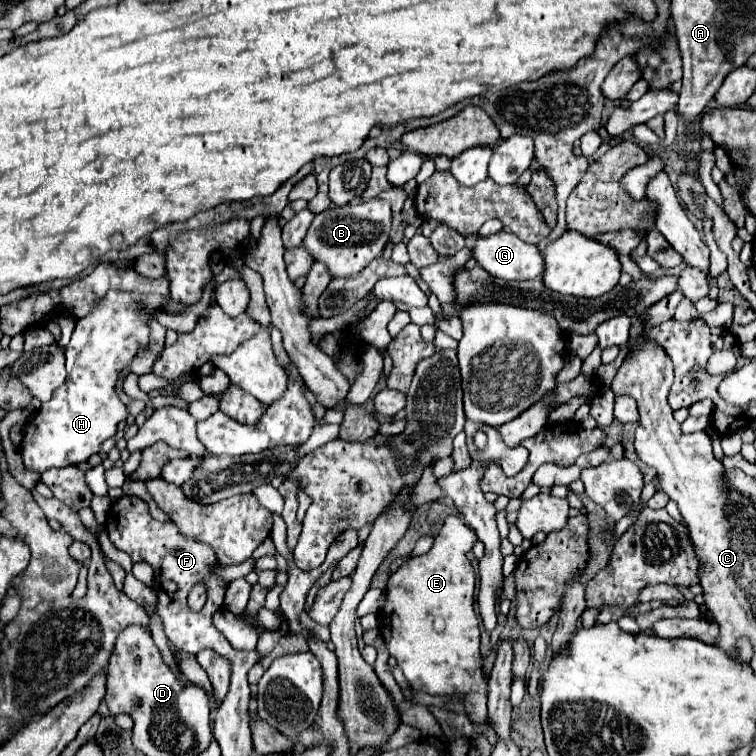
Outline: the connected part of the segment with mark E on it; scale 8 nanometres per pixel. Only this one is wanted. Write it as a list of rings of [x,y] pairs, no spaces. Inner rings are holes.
[[[448,515],[432,549],[420,557],[412,557],[398,571],[392,573],[386,587],[386,605],[378,613],[380,635],[390,651],[396,657],[398,667],[404,677],[416,691],[430,695],[458,695],[466,715],[474,725],[488,725],[488,681],[482,671],[482,655],[478,649],[480,643],[480,623],[474,613],[474,591],[476,591],[476,573],[472,563],[466,557],[466,551],[472,549],[476,533],[462,521],[460,515]],[[442,617],[444,629],[438,631],[434,619]]]

